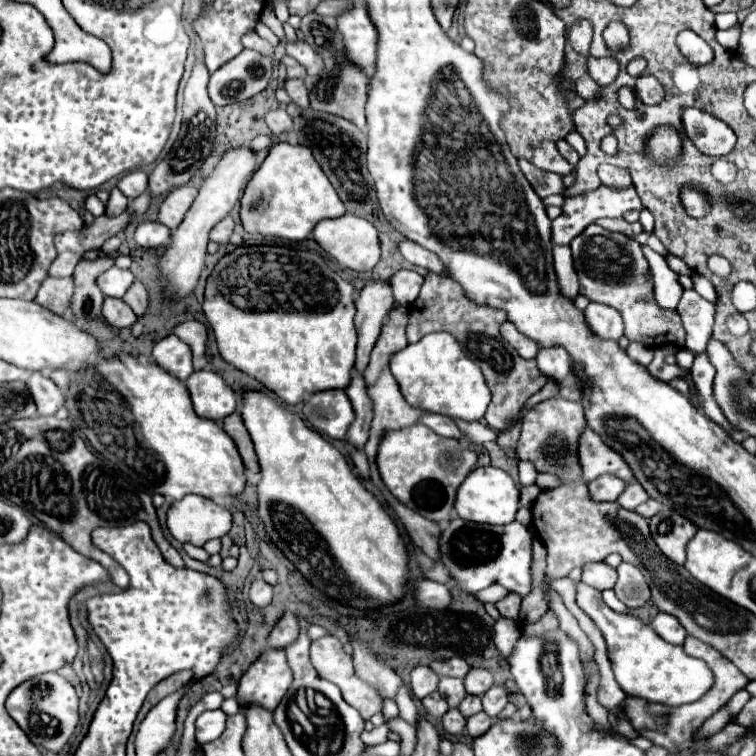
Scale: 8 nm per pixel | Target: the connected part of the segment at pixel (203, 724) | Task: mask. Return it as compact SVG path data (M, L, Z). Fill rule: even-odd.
M209 710L209 712L203 712L195 726L197 726L197 732L195 732L195 738L197 742L205 744L205 742L211 742L215 740L223 730L225 730L225 712L223 710Z

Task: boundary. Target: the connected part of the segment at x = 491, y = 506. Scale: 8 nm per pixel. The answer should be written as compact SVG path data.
M495 466L475 468L467 480L457 490L455 510L461 518L481 524L509 524L515 520L515 514L519 510L519 488L513 482L513 478Z

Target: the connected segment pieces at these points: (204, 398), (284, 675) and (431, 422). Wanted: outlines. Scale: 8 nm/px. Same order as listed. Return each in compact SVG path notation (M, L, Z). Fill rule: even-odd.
M201 370L191 374L185 384L191 392L193 408L201 418L219 422L235 412L235 392L223 382L219 374Z
M265 648L261 656L247 668L239 682L237 700L245 704L261 704L275 710L293 682L293 672L287 664L285 650Z
M425 414L425 418L421 418L421 424L429 426L431 430L435 430L437 434L445 436L445 438L455 438L455 440L465 440L465 434L459 432L459 428L455 426L455 422L451 418L445 418L441 414Z

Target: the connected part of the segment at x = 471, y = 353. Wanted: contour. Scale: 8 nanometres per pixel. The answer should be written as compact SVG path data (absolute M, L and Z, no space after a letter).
M429 272L425 276L421 294L411 308L413 310L407 326L407 340L411 344L429 332L451 332L463 344L465 354L479 364L485 382L493 394L493 400L485 412L485 420L493 430L503 430L507 418L513 416L517 408L521 408L533 394L537 394L547 384L545 374L539 372L535 360L521 358L515 348L509 346L509 342L505 342L499 334L499 326L507 320L507 314L503 310L471 302L469 298L465 298L465 292L461 292L461 286L457 286L453 278Z

